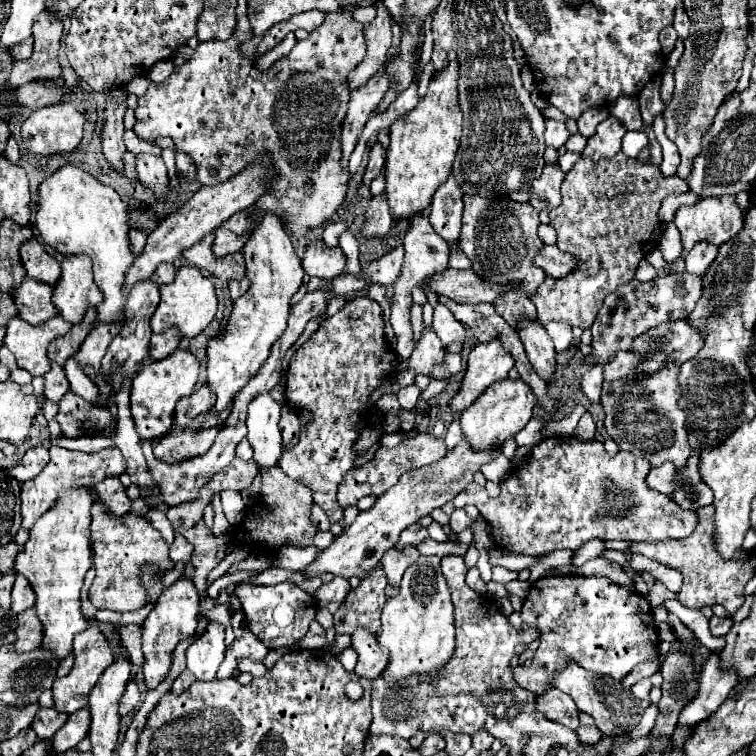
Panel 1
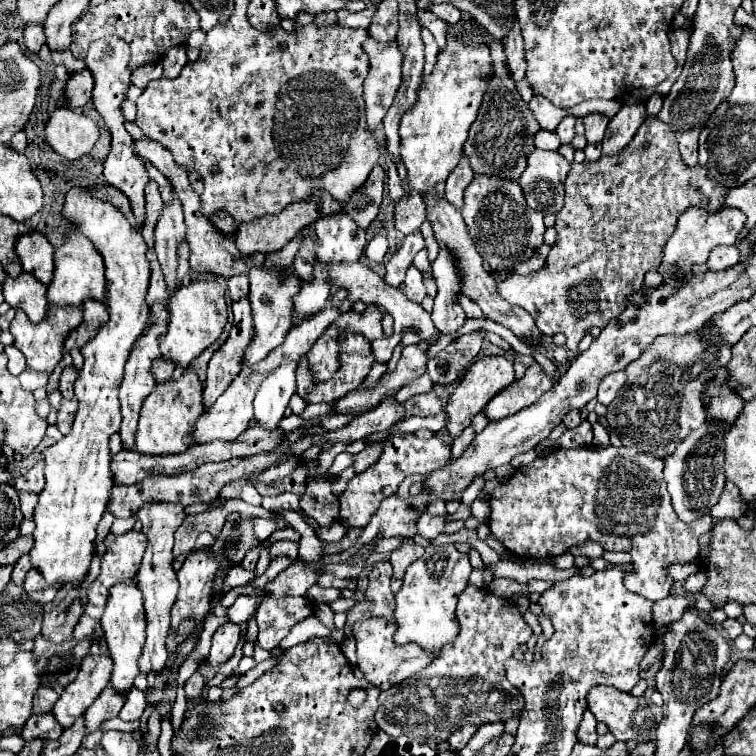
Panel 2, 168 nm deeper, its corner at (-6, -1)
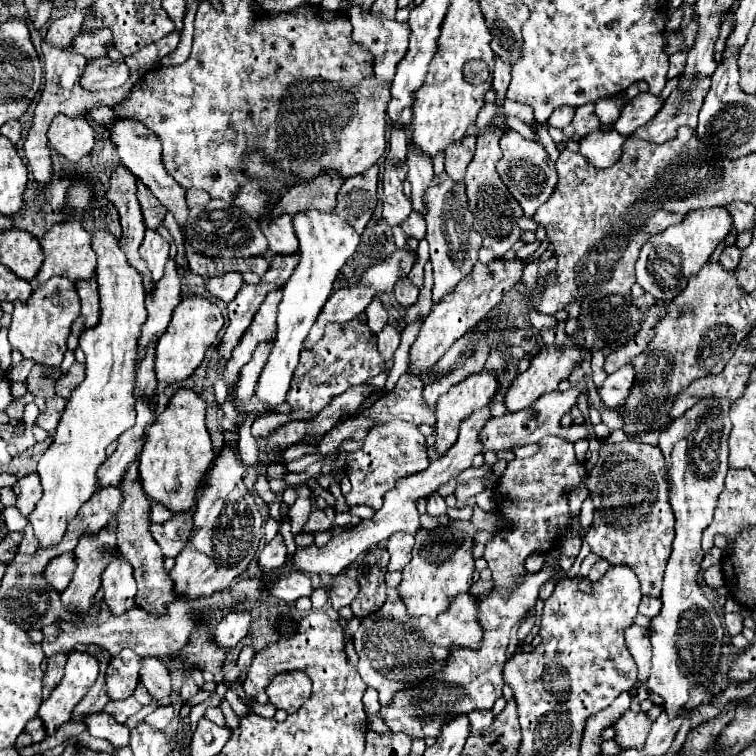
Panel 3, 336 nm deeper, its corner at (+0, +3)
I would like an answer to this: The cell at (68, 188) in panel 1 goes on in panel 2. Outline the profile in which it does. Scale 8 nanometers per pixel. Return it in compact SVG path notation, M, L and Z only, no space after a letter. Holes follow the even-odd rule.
M73 187L67 193L63 217L75 223L75 229L91 239L91 243L99 249L99 253L105 259L105 278L107 281L107 299L105 307L109 311L109 321L97 331L97 335L81 347L81 353L85 357L85 365L79 373L79 379L75 381L75 397L79 399L79 409L73 421L71 431L51 445L45 451L45 489L39 495L39 503L35 507L35 545L31 549L31 563L47 583L67 583L67 581L81 581L87 571L89 563L95 553L95 529L107 509L109 493L113 487L113 473L111 473L111 453L109 453L109 437L119 431L121 425L121 405L119 405L119 385L123 379L123 367L127 363L129 351L137 337L143 333L147 319L149 319L149 305L145 301L147 287L149 287L149 261L145 257L147 245L137 229L131 229L129 221L111 205L105 201L99 201L91 197L85 189Z

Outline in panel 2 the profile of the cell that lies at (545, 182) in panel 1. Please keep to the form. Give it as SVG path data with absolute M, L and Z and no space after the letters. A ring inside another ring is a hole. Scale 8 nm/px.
M533 149L527 155L527 167L519 175L519 185L527 205L543 215L557 215L563 207L563 183L569 163L557 151Z

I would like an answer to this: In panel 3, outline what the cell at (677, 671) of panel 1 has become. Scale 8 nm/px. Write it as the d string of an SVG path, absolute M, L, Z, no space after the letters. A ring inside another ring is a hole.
M705 399L705 403L697 403L689 411L685 411L681 417L673 419L669 429L661 431L659 437L659 449L663 451L665 465L667 465L667 481L669 481L669 503L675 513L675 541L673 541L673 553L669 557L665 577L663 577L663 609L657 617L651 619L651 645L653 645L653 657L651 657L651 675L647 681L647 687L657 693L663 699L663 711L669 719L677 719L689 701L689 691L693 685L703 685L709 691L713 689L715 675L721 665L723 657L723 625L721 619L713 607L713 603L703 595L701 587L697 585L697 573L699 563L703 559L701 551L701 533L711 523L713 511L717 505L717 497L723 491L725 475L729 471L727 467L727 439L731 431L729 423L729 407L731 403L721 403L721 399Z

